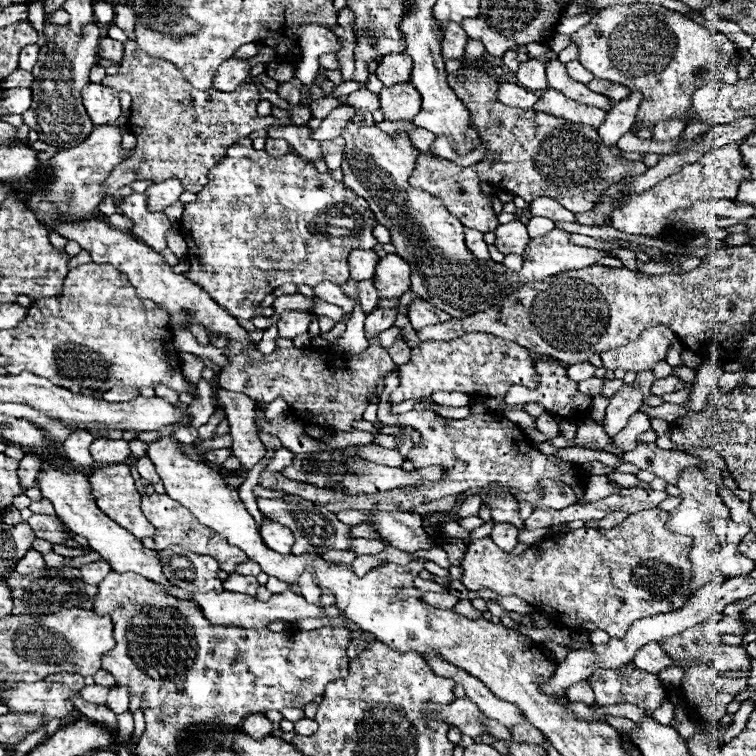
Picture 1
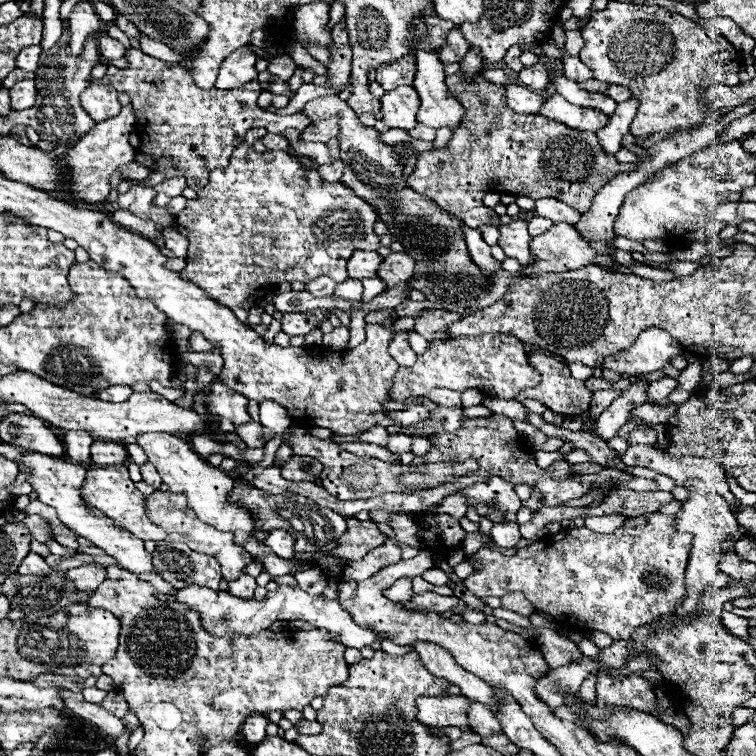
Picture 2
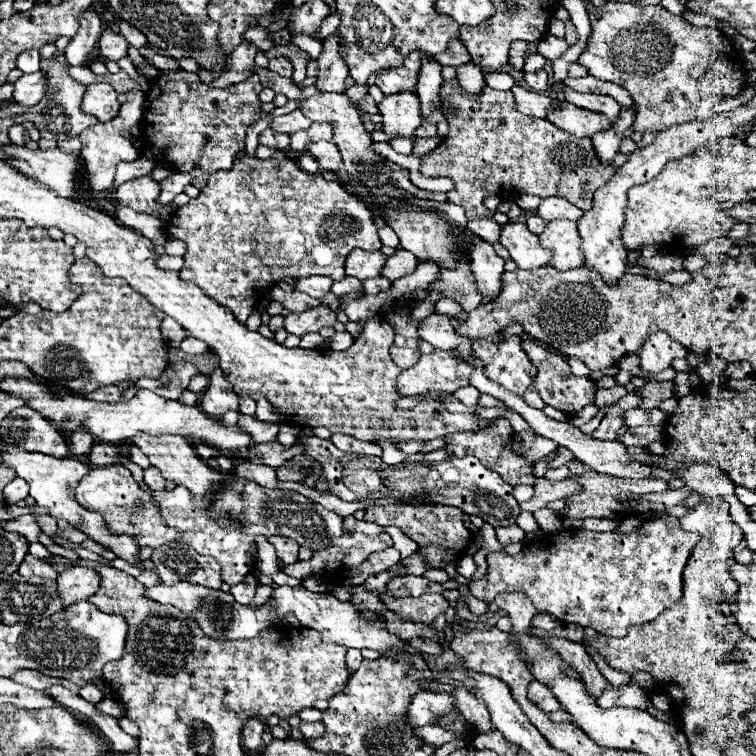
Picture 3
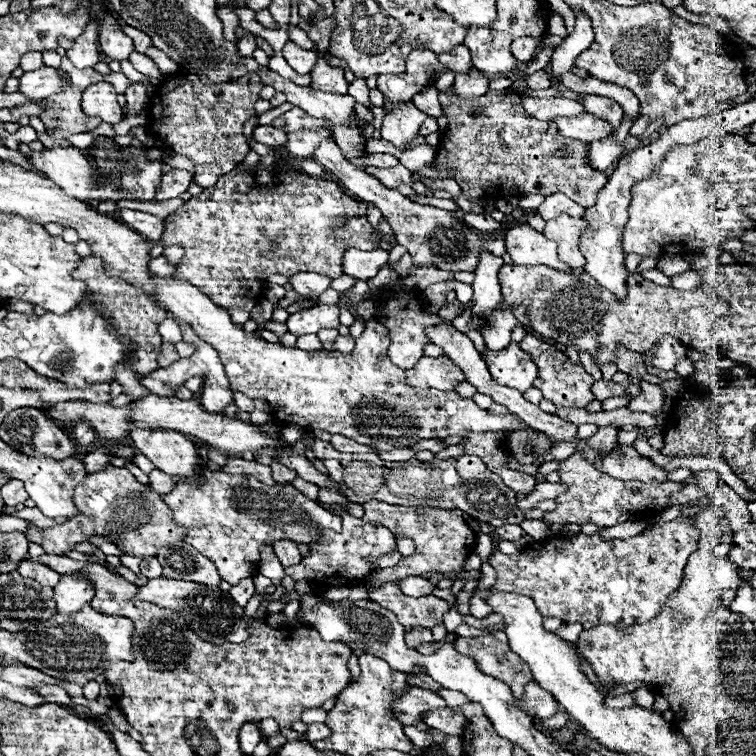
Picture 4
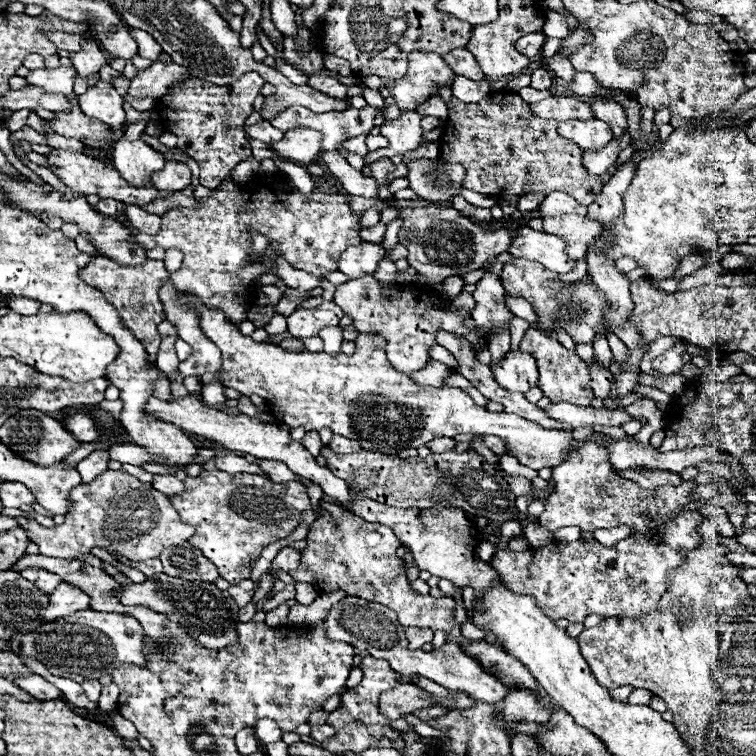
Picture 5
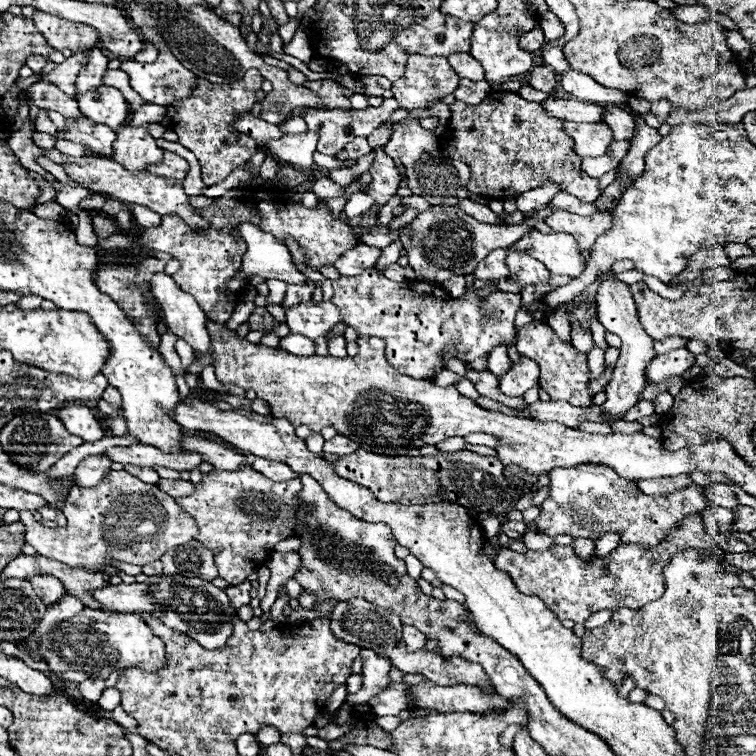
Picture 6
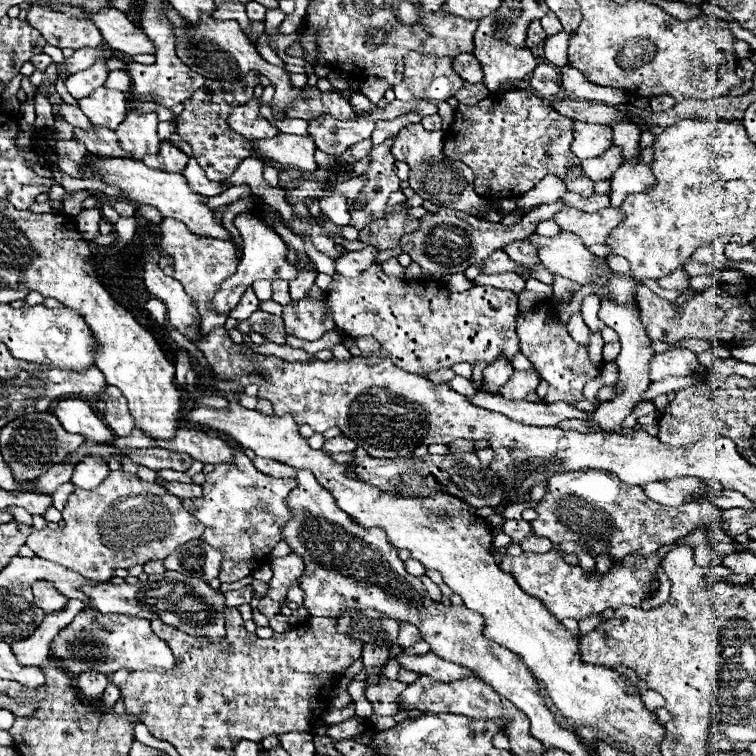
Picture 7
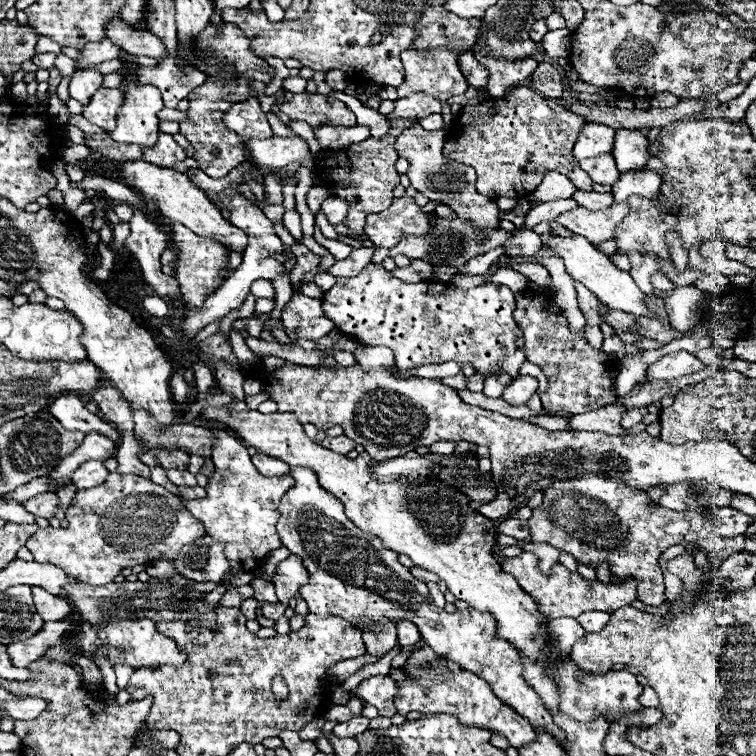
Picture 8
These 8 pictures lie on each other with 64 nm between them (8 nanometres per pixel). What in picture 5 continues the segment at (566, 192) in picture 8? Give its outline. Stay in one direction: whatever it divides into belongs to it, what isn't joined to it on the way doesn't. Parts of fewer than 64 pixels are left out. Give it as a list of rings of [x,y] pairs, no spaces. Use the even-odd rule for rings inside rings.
[[[526,194],[526,196],[520,196],[520,200],[518,200],[518,210],[520,210],[520,212],[536,210],[538,204],[542,202],[542,198],[546,198],[546,194]]]

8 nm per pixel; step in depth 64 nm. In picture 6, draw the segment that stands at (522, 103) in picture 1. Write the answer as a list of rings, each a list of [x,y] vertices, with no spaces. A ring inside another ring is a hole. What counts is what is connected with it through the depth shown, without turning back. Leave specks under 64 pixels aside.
[[[548,98],[542,102],[542,108],[548,116],[570,120],[570,122],[602,122],[602,108],[590,102],[578,100],[562,100],[562,98]]]

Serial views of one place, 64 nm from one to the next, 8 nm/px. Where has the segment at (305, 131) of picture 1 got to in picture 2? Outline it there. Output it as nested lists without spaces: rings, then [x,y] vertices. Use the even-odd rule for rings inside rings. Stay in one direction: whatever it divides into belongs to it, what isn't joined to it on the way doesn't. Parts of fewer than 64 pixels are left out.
[[[288,128],[284,132],[284,136],[288,138],[290,148],[294,152],[298,152],[298,156],[306,156],[310,160],[316,160],[316,164],[330,164],[332,162],[330,150],[328,150],[326,144],[322,144],[322,142],[306,142],[306,140],[302,140],[302,132],[292,130],[292,128]]]

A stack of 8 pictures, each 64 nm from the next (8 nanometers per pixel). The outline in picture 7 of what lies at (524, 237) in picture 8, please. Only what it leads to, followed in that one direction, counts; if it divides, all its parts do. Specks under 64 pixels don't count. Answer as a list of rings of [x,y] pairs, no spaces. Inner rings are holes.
[[[520,240],[520,242],[512,242],[512,246],[506,246],[504,252],[510,256],[510,260],[514,260],[518,266],[526,266],[526,268],[532,268],[532,266],[538,266],[540,260],[536,256],[536,248],[526,242],[526,240]]]

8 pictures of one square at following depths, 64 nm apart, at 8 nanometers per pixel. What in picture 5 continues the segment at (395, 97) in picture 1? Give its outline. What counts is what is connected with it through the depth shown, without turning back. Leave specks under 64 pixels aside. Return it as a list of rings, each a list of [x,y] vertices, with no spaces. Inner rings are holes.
[[[400,110],[402,114],[396,120],[386,120],[380,126],[380,134],[388,138],[390,146],[386,150],[369,152],[365,156],[366,165],[384,158],[384,156],[400,156],[416,150],[422,144],[424,130],[420,128],[422,116],[416,110]]]

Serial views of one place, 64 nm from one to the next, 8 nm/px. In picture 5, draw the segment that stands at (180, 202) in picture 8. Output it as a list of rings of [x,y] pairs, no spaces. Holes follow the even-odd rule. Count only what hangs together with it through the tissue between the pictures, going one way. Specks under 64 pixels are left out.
[[[54,150],[48,154],[48,164],[52,168],[52,172],[58,176],[58,180],[68,186],[72,192],[82,192],[84,196],[88,194],[96,194],[100,200],[106,198],[114,198],[114,200],[122,200],[126,204],[148,204],[156,198],[162,198],[162,192],[156,190],[154,186],[150,188],[134,188],[128,186],[128,182],[124,182],[124,178],[120,178],[120,172],[114,170],[112,164],[104,164],[96,158],[90,158],[82,152],[68,152],[68,150]]]

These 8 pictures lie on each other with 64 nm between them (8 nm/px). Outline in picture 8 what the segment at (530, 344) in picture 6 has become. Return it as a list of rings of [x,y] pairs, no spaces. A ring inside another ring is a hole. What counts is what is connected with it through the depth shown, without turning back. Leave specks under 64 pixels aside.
[[[516,294],[514,318],[524,336],[526,360],[536,364],[548,378],[548,390],[542,394],[542,406],[548,412],[564,410],[568,414],[584,414],[616,400],[612,396],[614,380],[610,378],[612,360],[570,332],[562,310],[554,302],[548,302],[548,294]]]

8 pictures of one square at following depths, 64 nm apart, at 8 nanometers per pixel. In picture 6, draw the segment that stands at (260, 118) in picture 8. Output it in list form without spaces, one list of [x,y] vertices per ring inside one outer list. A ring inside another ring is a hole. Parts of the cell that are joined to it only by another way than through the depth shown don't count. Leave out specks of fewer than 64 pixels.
[[[244,114],[236,120],[236,130],[240,130],[242,134],[248,134],[258,144],[264,144],[268,140],[276,140],[276,138],[284,136],[284,132],[276,124],[264,122],[260,118],[252,118],[250,114]]]

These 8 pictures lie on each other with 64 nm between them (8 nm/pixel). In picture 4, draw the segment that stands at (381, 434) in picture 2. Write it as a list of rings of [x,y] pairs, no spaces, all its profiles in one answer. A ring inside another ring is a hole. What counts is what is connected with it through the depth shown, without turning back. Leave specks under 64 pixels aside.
[[[393,448],[391,451],[383,452],[383,456],[380,456],[385,461],[407,461],[413,456],[415,456],[416,452],[411,448]]]

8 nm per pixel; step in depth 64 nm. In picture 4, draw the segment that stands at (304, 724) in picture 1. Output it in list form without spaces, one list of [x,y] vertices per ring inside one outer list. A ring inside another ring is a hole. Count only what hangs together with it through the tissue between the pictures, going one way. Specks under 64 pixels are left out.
[[[314,722],[314,724],[308,724],[308,730],[304,732],[304,738],[306,738],[308,742],[316,742],[316,740],[328,738],[328,734],[330,734],[330,730],[328,730],[326,724],[318,724],[318,722]]]

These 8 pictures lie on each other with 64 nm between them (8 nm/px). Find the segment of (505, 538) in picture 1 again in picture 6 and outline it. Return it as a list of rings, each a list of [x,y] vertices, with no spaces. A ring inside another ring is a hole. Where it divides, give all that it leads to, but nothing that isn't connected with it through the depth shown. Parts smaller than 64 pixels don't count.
[[[506,520],[506,522],[502,524],[502,534],[510,536],[512,540],[522,540],[522,536],[524,536],[524,532],[526,532],[526,530],[528,530],[528,526],[526,526],[524,522]]]

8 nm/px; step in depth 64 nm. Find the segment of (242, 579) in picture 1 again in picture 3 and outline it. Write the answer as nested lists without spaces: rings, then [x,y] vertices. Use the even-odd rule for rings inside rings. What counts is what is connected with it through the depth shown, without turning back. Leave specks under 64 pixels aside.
[[[248,574],[248,578],[244,578],[240,584],[234,584],[234,586],[230,588],[230,594],[236,598],[236,602],[240,602],[240,604],[250,604],[252,598],[254,598],[256,586],[258,586],[256,576]]]

